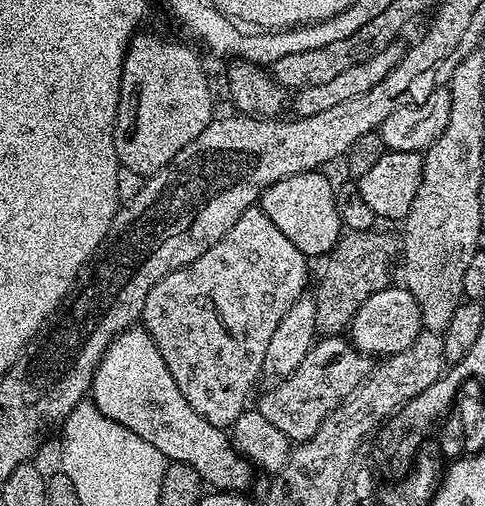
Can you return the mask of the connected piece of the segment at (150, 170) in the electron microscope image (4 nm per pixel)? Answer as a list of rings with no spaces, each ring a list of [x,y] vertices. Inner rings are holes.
[[[134,35],[129,48],[125,50],[121,70],[121,100],[117,110],[117,125],[113,128],[118,164],[144,177],[155,175],[184,147],[191,145],[191,141],[195,141],[195,137],[199,137],[199,133],[203,133],[203,129],[207,129],[214,118],[213,91],[209,88],[209,79],[205,76],[200,57],[191,48],[172,43],[169,39],[160,39],[157,35]]]

